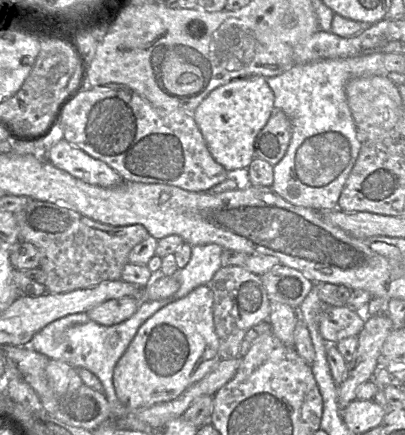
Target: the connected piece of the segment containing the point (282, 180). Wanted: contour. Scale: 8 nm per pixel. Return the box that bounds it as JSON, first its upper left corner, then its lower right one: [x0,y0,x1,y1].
[265,53,388,211]

